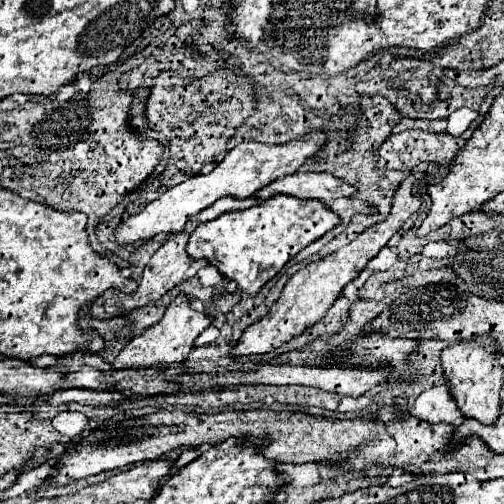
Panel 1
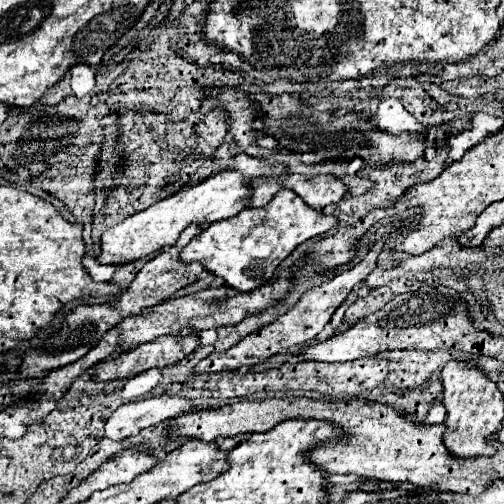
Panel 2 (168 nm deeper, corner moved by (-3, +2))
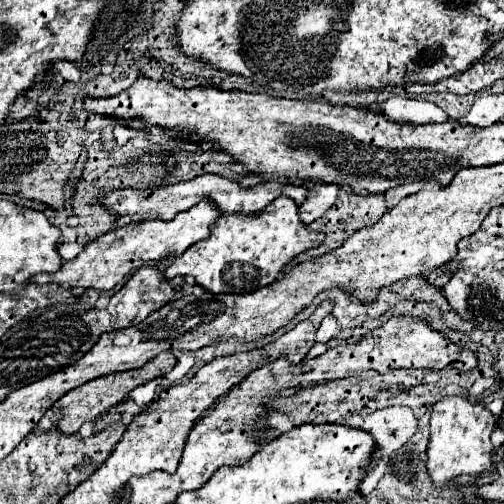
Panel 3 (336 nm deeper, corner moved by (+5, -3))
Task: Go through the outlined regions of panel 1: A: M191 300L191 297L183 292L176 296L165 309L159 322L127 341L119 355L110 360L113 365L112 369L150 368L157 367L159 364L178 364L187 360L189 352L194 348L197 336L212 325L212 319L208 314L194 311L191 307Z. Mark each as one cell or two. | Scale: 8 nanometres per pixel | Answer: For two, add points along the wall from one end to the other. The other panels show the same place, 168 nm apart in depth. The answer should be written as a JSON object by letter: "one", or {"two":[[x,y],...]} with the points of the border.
{"A":"one"}

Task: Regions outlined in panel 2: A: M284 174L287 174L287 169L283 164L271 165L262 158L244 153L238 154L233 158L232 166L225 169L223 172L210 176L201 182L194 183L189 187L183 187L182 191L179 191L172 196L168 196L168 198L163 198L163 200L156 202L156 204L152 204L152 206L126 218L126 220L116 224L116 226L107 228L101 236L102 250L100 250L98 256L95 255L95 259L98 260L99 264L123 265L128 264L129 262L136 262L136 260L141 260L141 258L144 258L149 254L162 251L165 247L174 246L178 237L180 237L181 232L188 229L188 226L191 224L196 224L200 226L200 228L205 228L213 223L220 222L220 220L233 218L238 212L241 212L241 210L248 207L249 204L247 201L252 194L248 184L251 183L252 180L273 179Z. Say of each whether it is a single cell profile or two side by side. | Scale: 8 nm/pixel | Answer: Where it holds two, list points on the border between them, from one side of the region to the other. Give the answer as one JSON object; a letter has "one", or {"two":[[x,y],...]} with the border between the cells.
{"A":"one"}

